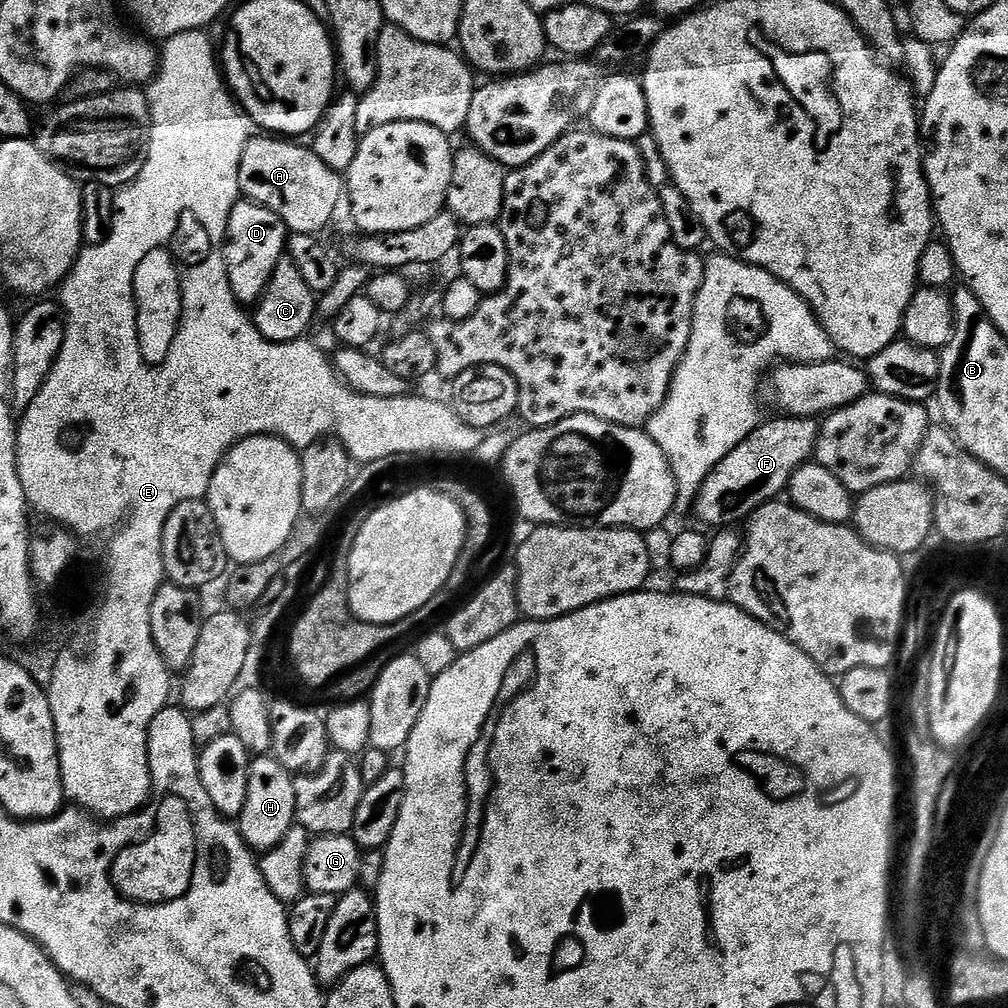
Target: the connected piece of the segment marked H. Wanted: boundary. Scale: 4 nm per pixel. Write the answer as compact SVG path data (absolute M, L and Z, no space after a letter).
M260 754L248 765L248 785L246 786L246 806L238 818L240 837L248 843L253 853L263 854L270 851L282 838L286 830L296 823L296 785L293 773L282 767L271 754Z

